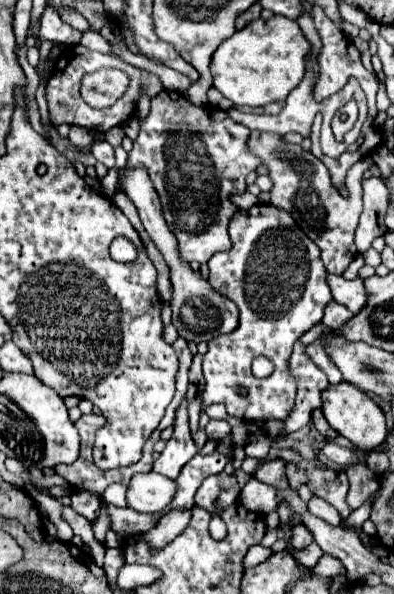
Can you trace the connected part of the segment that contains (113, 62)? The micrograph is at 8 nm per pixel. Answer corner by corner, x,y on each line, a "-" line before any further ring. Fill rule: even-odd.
75,44
75,46
67,46
63,50
63,54
55,60
55,70
53,70
53,76
49,78
47,82
47,102
49,102
49,116
51,116
51,122
53,124
69,124
69,126
83,126
95,134
105,134
107,130
115,128
115,126
121,126
127,118
131,118
135,114
135,108
137,108
137,100
141,98
141,92
145,92
145,70
141,68
135,68
127,62
123,62
119,56
111,56
111,54
101,54
101,52
93,52
81,44
-
99,68
119,68
123,72
129,74
131,78
131,86
127,90
127,94
123,98
117,100
117,104
113,104
111,108
105,108
105,110
95,110
91,106
87,106
81,96
79,96
79,82
81,78
87,74
87,72
93,72
93,70
99,70

